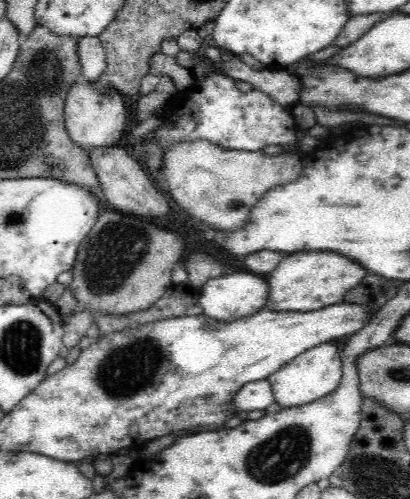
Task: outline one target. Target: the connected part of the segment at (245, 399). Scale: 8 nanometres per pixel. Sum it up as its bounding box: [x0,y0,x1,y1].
[233,379,275,413]

